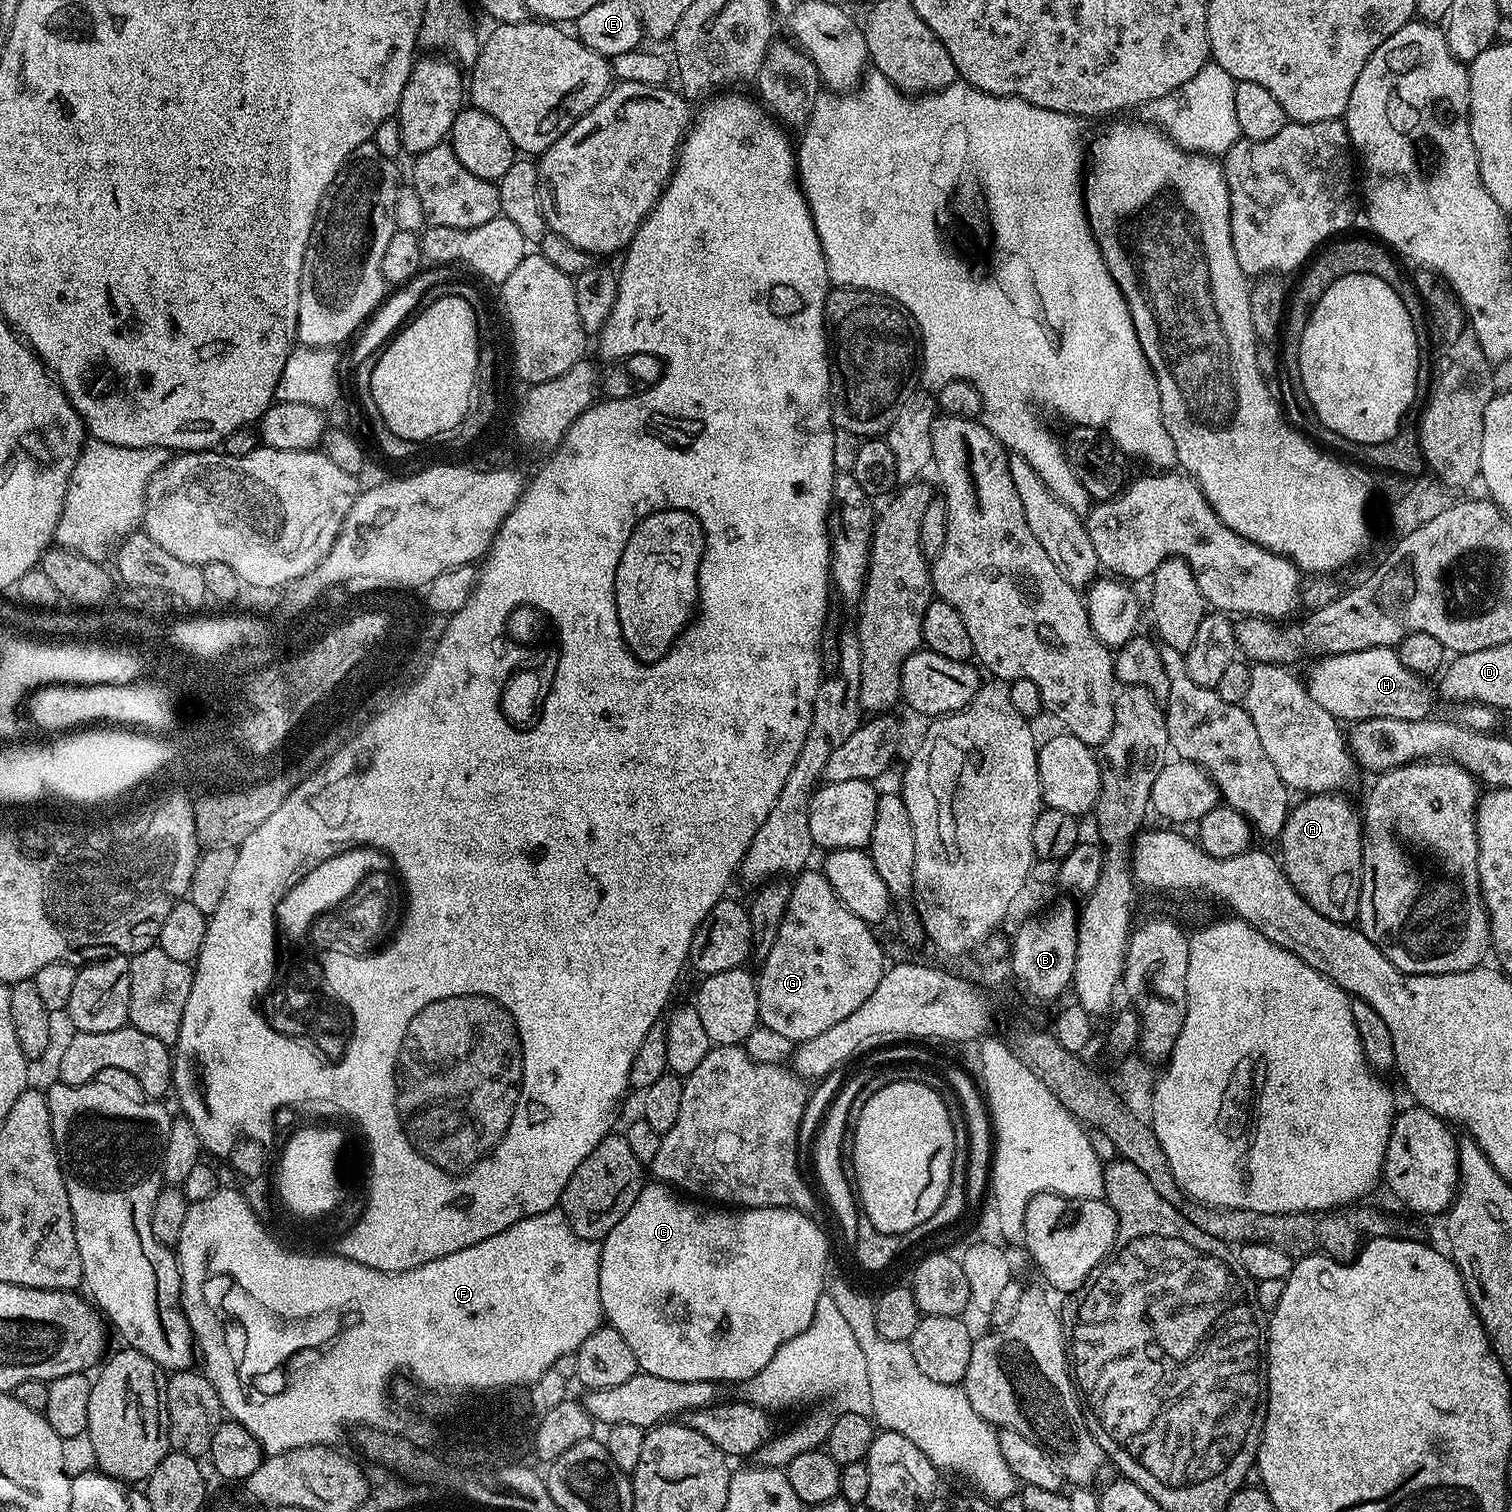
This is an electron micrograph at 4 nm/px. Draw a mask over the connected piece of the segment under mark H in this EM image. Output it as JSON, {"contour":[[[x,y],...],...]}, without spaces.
{"contour":[[[1395,647],[1371,648],[1337,656],[1321,656],[1306,675],[1310,698],[1336,721],[1355,722],[1374,718],[1426,720],[1433,715],[1429,681],[1402,666]]]}

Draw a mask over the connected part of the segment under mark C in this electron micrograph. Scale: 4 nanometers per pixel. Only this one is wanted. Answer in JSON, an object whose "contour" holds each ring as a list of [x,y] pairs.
{"contour":[[[659,1182],[645,1183],[638,1194],[638,1198],[634,1198],[634,1206],[630,1206],[630,1210],[626,1210],[626,1214],[622,1214],[622,1222],[618,1222],[618,1226],[614,1226],[614,1230],[610,1230],[610,1234],[604,1237],[600,1244],[600,1301],[604,1307],[604,1320],[607,1321],[611,1327],[616,1328],[618,1334],[622,1334],[622,1338],[626,1338],[626,1346],[630,1346],[630,1350],[634,1350],[636,1367],[639,1371],[649,1372],[658,1378],[674,1378],[674,1382],[702,1382],[703,1380],[714,1380],[717,1382],[737,1380],[737,1382],[743,1382],[750,1378],[754,1378],[754,1374],[758,1374],[758,1370],[762,1370],[762,1366],[766,1366],[766,1362],[770,1362],[770,1358],[774,1358],[778,1346],[790,1342],[790,1338],[802,1334],[802,1330],[806,1330],[806,1326],[810,1326],[810,1322],[816,1313],[818,1298],[825,1295],[826,1284],[824,1288],[824,1275],[828,1272],[828,1236],[814,1221],[811,1220],[810,1217],[811,1215],[809,1215],[808,1212],[800,1212],[796,1208],[746,1208],[743,1210],[721,1210],[716,1206],[705,1206],[703,1203],[693,1202],[691,1199],[677,1194],[667,1184]]]}

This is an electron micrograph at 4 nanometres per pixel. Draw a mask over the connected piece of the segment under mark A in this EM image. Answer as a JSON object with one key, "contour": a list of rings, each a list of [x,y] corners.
{"contour":[[[1308,794],[1303,797],[1300,805],[1289,811],[1283,830],[1278,837],[1280,852],[1278,859],[1284,868],[1286,878],[1322,914],[1322,918],[1330,918],[1330,922],[1352,924],[1360,914],[1360,879],[1364,873],[1362,854],[1364,853],[1364,829],[1359,811],[1352,809],[1348,800],[1343,800],[1340,794]]]}

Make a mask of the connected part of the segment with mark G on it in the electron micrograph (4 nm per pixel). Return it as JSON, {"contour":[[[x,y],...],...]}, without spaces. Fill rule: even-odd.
{"contour":[[[801,871],[791,881],[788,908],[769,956],[759,965],[756,985],[760,1024],[794,1042],[818,1038],[822,1030],[830,1030],[830,1026],[854,1014],[854,1010],[874,994],[874,986],[878,986],[886,971],[884,952],[872,933],[875,932],[873,925],[862,922],[858,914],[844,905],[838,894],[834,894],[834,886],[830,886],[823,871],[812,871]]]}

